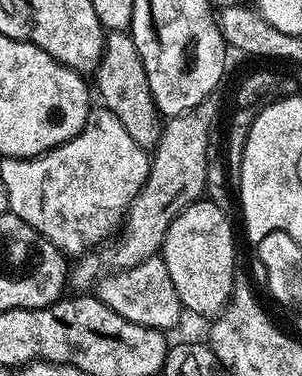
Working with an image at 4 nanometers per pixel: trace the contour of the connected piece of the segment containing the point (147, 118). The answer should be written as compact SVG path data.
M109 32L105 35L105 50L101 54L101 63L95 71L97 90L101 93L104 109L110 110L127 128L127 136L135 140L135 144L146 148L156 147L161 139L163 129L162 115L157 112L157 105L151 96L151 88L147 80L147 72L143 60L133 43L133 35L129 32Z

